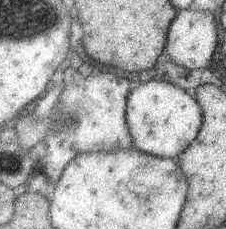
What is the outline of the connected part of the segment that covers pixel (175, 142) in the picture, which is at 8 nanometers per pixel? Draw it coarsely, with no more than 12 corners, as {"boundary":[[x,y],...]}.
{"boundary":[[163,79],[129,98],[136,148],[182,156],[205,111],[195,93]]}

